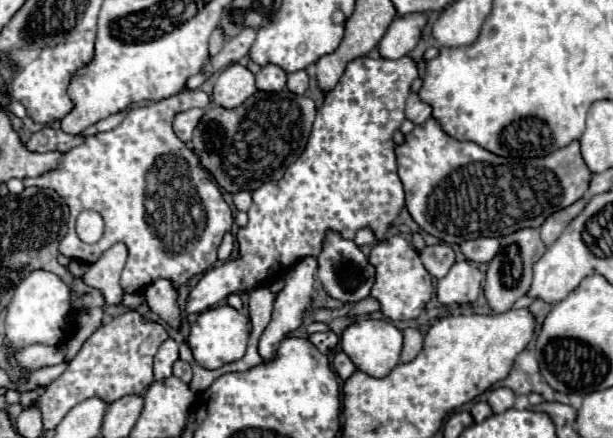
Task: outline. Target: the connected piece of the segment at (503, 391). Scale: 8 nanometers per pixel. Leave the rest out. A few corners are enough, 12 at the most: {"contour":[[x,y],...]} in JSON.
{"contour":[[493,388],[487,396],[495,414],[513,406],[509,388]]}

